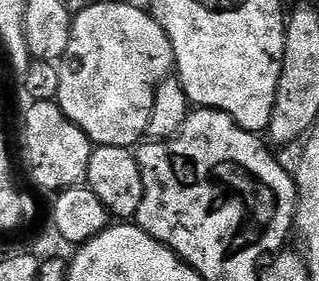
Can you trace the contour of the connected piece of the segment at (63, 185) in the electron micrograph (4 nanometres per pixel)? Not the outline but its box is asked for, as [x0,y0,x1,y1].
[22,102,95,193]

